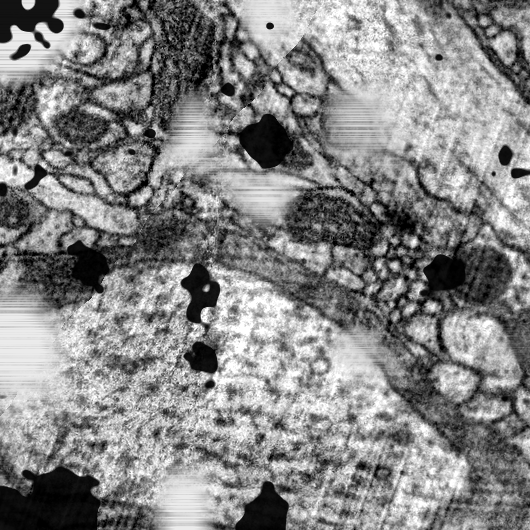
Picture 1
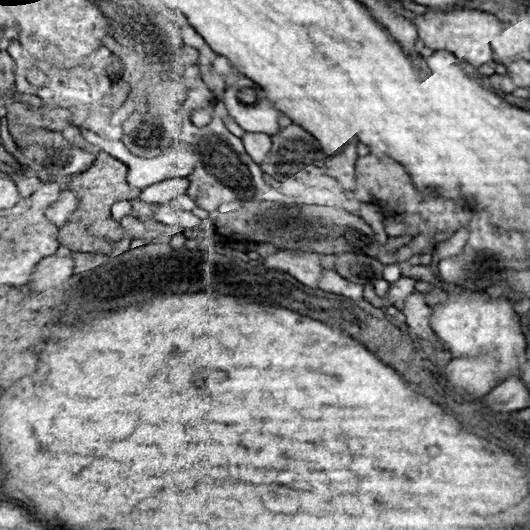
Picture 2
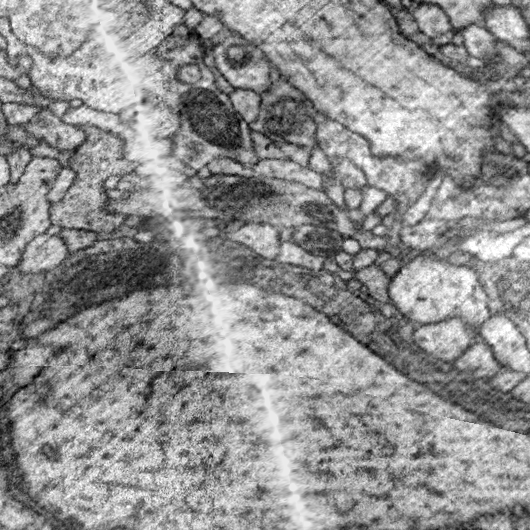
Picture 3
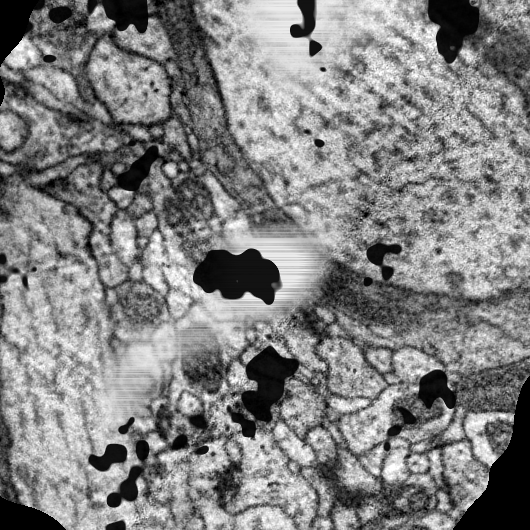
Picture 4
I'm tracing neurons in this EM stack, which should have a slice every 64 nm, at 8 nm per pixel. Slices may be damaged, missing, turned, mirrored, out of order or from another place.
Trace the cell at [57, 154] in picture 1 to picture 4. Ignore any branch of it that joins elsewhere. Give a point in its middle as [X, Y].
[372, 461]

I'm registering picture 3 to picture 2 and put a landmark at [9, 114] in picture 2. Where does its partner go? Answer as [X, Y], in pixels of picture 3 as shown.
[0, 92]

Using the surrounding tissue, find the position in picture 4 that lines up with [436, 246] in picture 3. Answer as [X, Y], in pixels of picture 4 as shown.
[102, 115]

